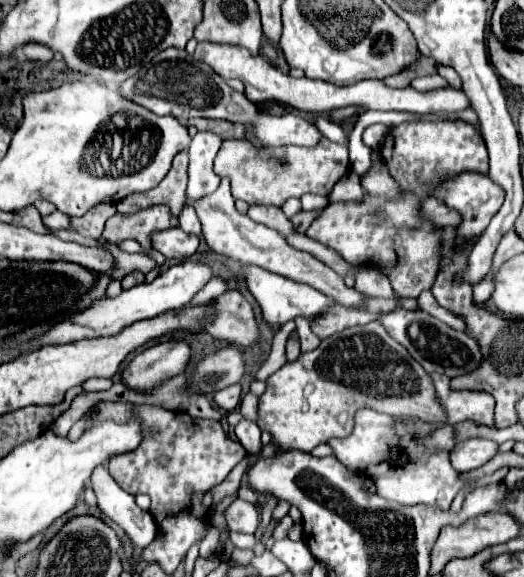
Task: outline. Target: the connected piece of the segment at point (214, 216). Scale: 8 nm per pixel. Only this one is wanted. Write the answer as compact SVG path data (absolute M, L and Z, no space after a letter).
M221 178L219 188L213 194L197 200L193 206L197 210L197 216L199 216L201 224L203 224L205 242L217 254L225 254L225 256L229 256L233 260L239 260L243 264L253 264L253 266L265 268L269 272L281 274L281 276L285 276L289 280L309 284L309 286L313 286L317 290L321 290L323 294L335 298L343 306L359 306L367 298L367 296L359 294L355 288L347 288L343 284L341 276L335 274L323 262L319 262L315 256L289 246L284 236L276 230L259 222L253 222L249 216L239 214L235 210L235 198L231 196L231 182L227 178Z

